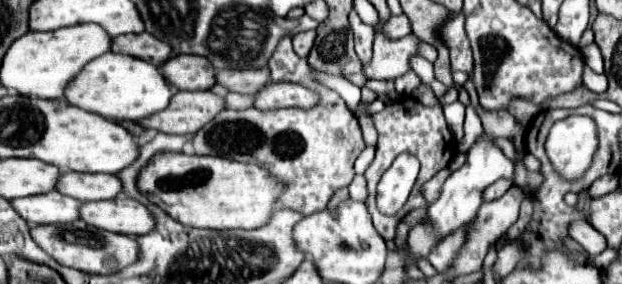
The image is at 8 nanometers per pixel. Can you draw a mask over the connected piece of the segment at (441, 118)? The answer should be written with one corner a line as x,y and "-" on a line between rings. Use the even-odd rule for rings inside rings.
403,95
401,99
385,105
385,109
377,115
371,117
373,119
373,125
379,133
379,141
377,141
377,153
375,153
375,159
371,161
371,165
367,167
365,171
365,179
367,179
367,187
369,187
369,199
367,199
367,207
369,207
369,213
373,217
373,225
375,229
381,233
383,239
393,239
395,237
395,227
397,223
411,211
411,209
417,209
417,207
427,207
429,203
425,201
425,197
421,195
421,185
425,181
429,181
437,171
445,169
449,165
449,161
453,159
453,133
449,131
447,127
447,121
445,121
445,115
443,115
443,107
441,105
433,105
433,107
425,107
421,101
417,101
415,97
409,97
409,95
-
401,153
411,153
415,155
419,161
421,161
421,173
417,177
417,183
407,199
407,203
403,205
403,209
399,209
393,217
391,215
383,215
379,213
377,209
377,203
375,203
375,195
377,195
377,183
379,183
379,175
383,175
391,163
395,161
397,155

